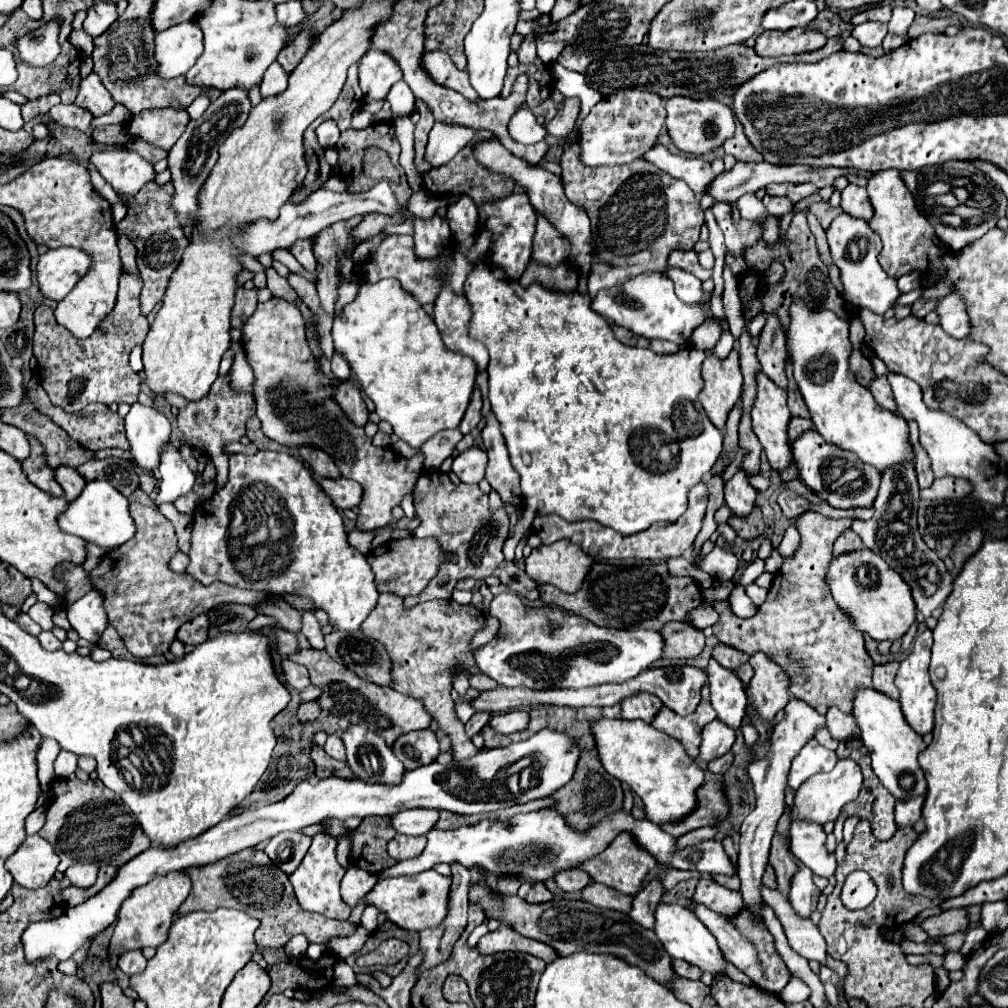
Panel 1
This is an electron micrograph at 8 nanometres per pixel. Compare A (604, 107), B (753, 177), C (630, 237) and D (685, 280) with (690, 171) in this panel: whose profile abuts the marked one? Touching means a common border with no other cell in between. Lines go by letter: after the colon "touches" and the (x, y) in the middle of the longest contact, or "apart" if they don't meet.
A: touches (648, 149)
B: touches (711, 183)
C: touches (668, 173)
D: apart

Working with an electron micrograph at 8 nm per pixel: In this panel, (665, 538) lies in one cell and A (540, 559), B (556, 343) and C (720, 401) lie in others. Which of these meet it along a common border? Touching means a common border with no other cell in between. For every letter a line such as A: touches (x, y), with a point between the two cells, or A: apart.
A: touches (573, 543)
B: touches (615, 529)
C: apart

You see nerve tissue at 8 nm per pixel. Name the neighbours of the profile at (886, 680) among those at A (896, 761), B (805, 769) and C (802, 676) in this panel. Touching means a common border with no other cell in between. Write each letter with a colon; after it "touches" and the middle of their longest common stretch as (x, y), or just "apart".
A: touches (884, 693)
B: apart
C: touches (872, 675)

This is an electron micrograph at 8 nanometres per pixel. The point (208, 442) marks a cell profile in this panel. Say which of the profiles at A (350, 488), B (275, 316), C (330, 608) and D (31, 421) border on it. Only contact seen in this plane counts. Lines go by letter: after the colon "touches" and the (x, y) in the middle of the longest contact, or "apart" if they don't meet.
A: apart
B: touches (254, 403)
C: touches (227, 474)
D: apart

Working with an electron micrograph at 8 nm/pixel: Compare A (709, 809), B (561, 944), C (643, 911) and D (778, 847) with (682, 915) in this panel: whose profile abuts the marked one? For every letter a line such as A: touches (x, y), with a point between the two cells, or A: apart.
A: apart
B: touches (662, 944)
C: touches (654, 915)
D: apart

